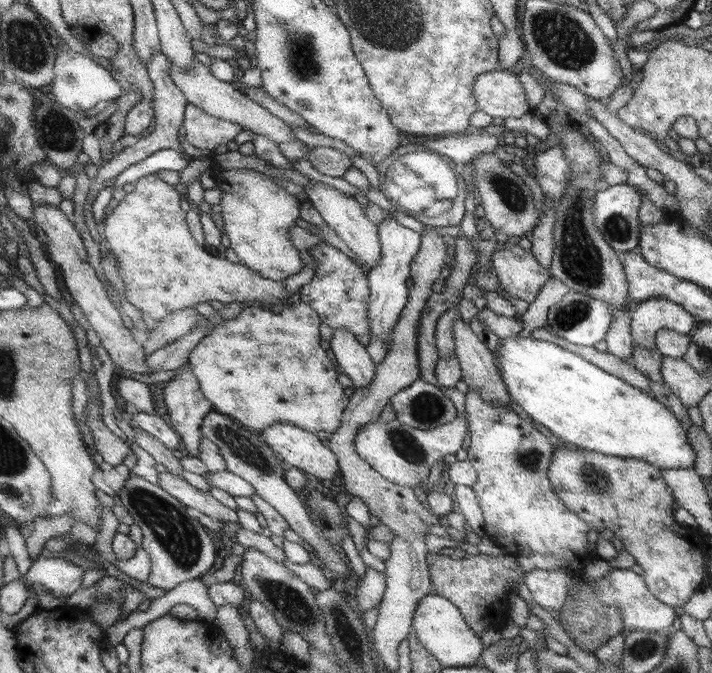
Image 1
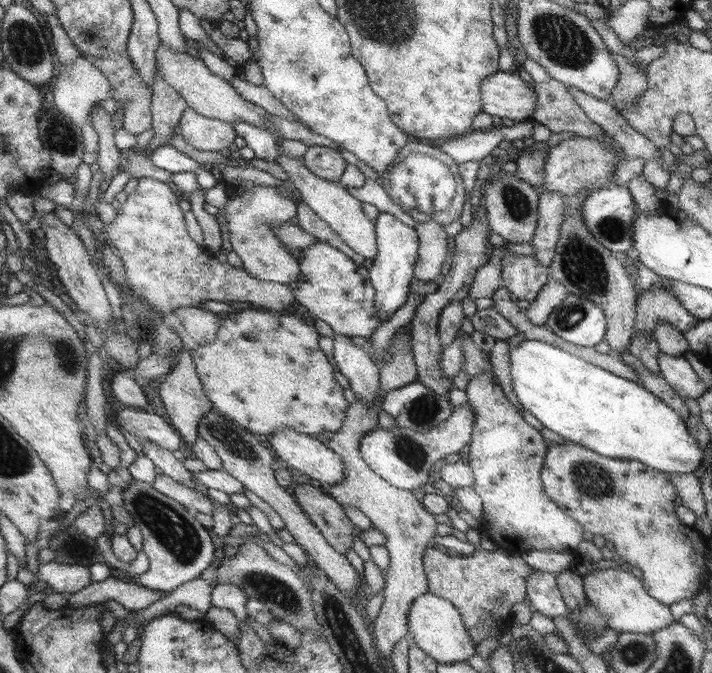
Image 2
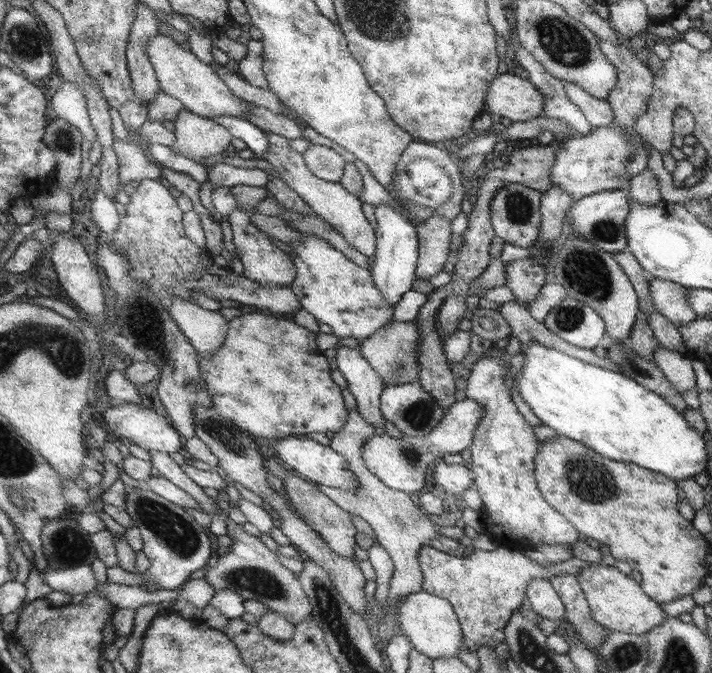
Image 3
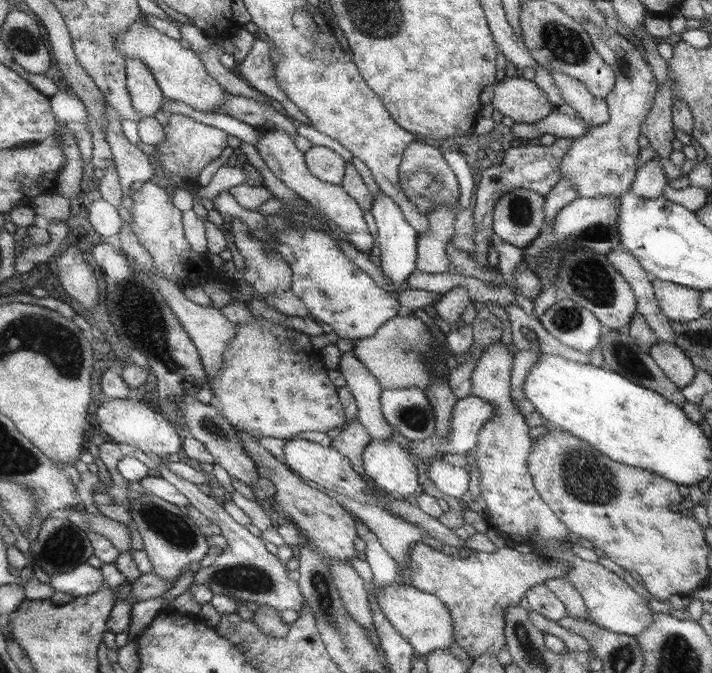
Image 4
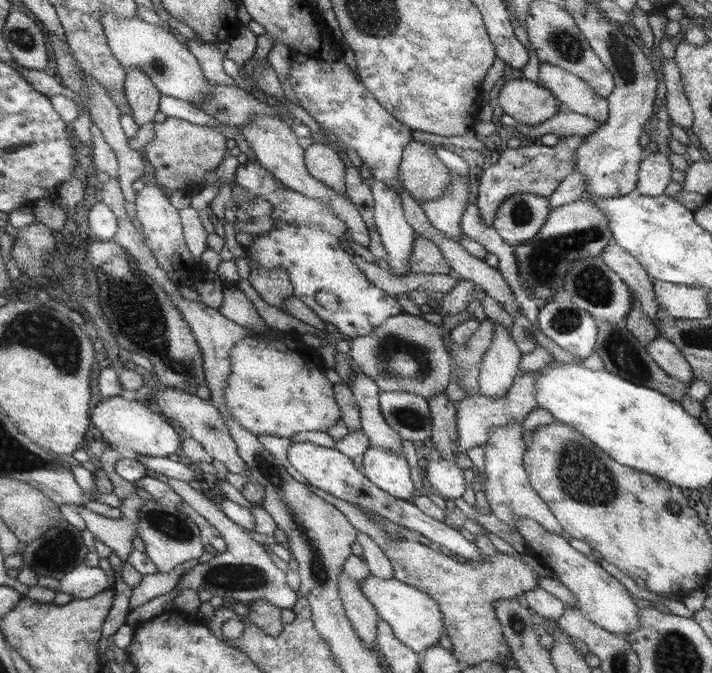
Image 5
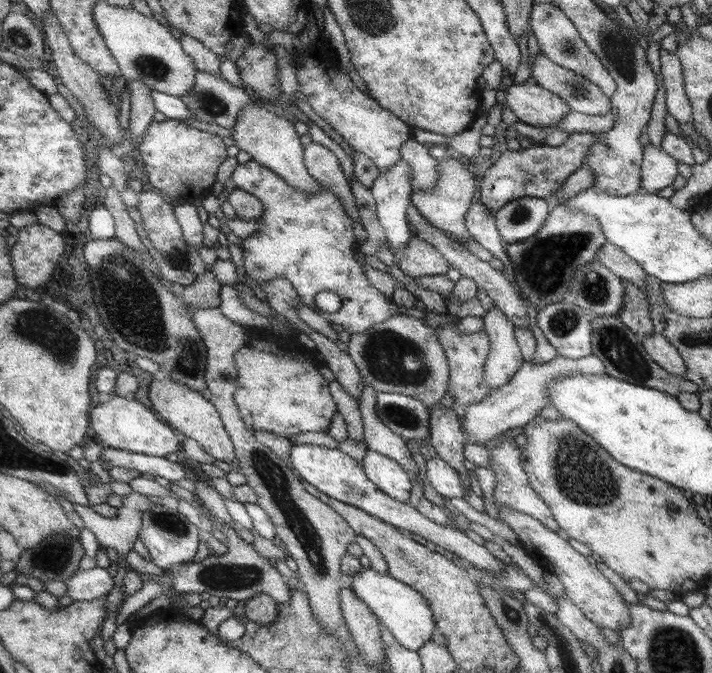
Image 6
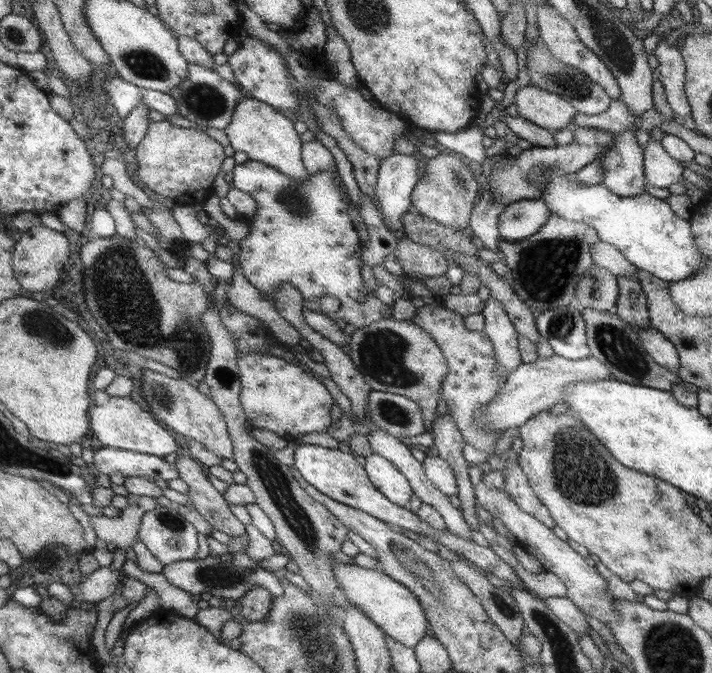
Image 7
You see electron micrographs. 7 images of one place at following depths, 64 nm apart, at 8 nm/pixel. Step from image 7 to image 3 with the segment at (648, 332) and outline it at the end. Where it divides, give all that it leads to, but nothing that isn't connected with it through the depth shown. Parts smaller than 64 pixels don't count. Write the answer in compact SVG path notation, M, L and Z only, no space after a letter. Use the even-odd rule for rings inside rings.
M657 347L652 352L654 364L659 367L665 380L676 392L682 394L695 386L695 377L691 369L688 355L683 351L674 351L665 347Z

